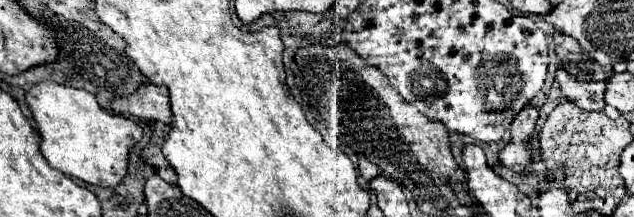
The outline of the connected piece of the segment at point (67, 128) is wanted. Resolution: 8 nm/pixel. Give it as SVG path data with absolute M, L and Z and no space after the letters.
M51 81L35 83L25 99L41 135L41 153L53 169L101 187L113 187L123 179L129 151L143 135L135 121L101 109L93 93Z

